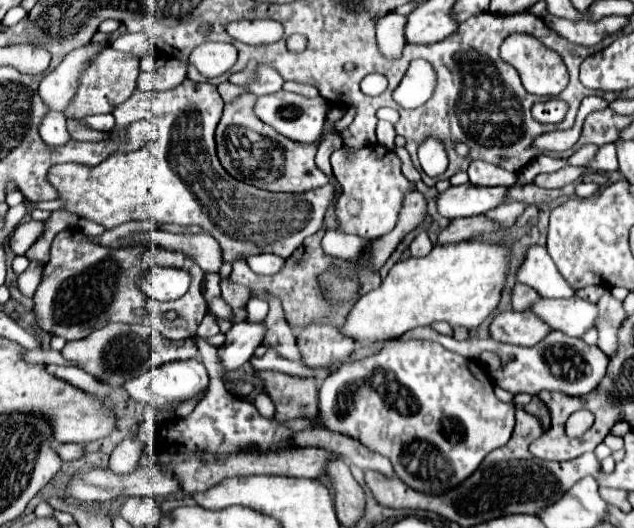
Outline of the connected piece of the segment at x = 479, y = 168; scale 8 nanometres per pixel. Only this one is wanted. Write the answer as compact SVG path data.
M473 160L469 170L469 182L475 186L511 186L515 182L515 174L487 162Z

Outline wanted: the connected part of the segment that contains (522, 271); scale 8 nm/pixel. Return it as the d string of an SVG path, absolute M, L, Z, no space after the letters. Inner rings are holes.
M529 246L523 264L517 270L517 282L535 288L543 298L571 298L575 290L567 286L565 278L557 272L545 246Z

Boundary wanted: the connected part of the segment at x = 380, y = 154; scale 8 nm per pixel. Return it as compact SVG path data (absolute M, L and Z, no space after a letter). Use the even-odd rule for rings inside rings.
M367 146L367 148L361 148L357 152L353 152L351 156L345 156L343 150L337 150L331 154L331 168L333 168L333 174L341 186L341 194L335 198L335 216L337 216L337 230L343 232L343 234L355 234L355 236L361 236L365 240L373 240L373 238L379 238L381 234L387 234L389 230L393 230L395 222L397 222L397 214L401 210L401 202L403 202L403 196L409 188L413 188L413 184L403 176L401 172L401 160L399 156L385 148L385 146Z

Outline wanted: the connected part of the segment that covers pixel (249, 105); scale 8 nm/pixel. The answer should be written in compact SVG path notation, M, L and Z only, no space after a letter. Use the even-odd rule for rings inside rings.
M245 94L237 102L227 104L223 110L215 140L217 154L225 170L241 182L249 182L257 188L265 188L271 192L301 193L317 186L325 186L329 180L315 164L315 152L319 142L301 144L281 136L269 124L261 122L255 116L255 100L255 94Z

